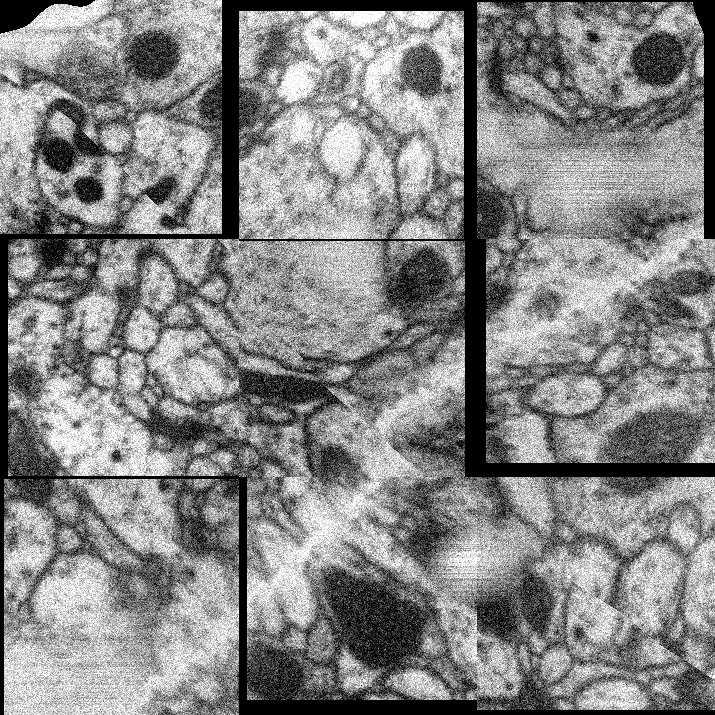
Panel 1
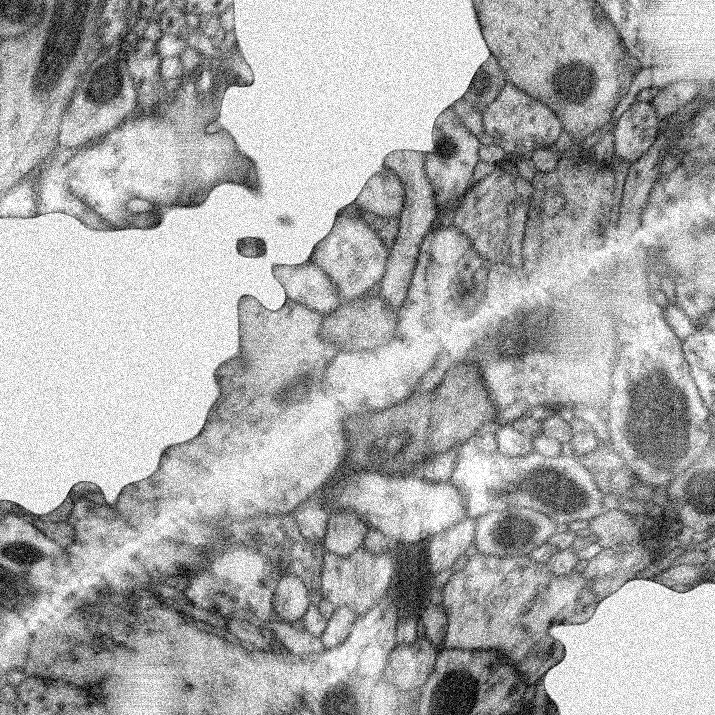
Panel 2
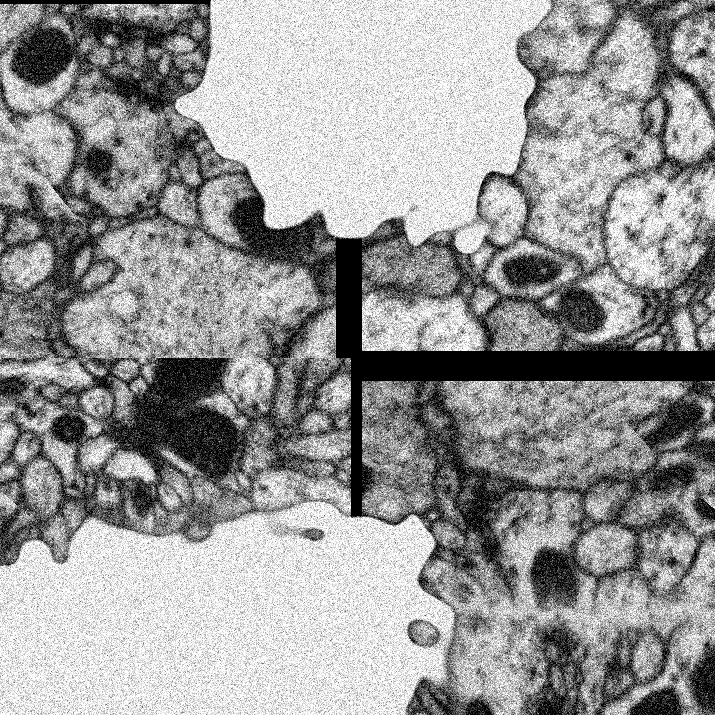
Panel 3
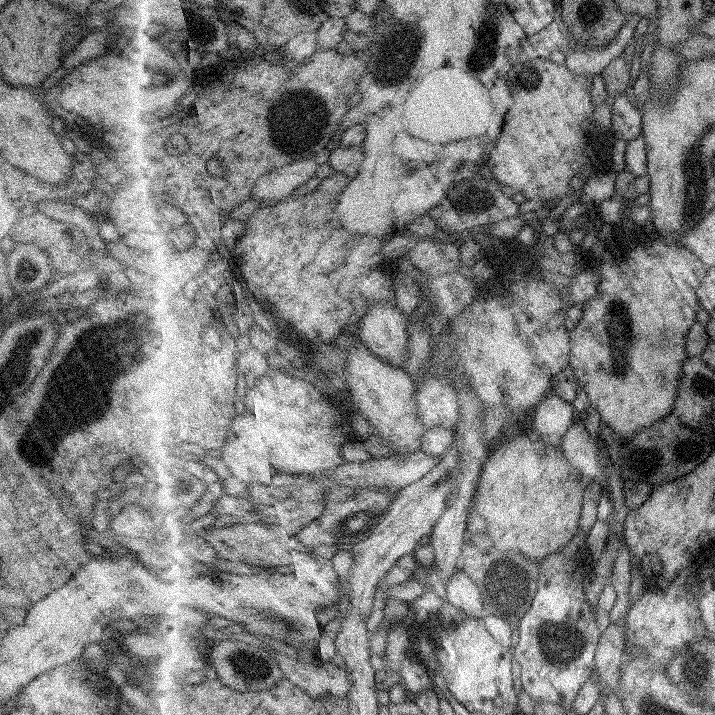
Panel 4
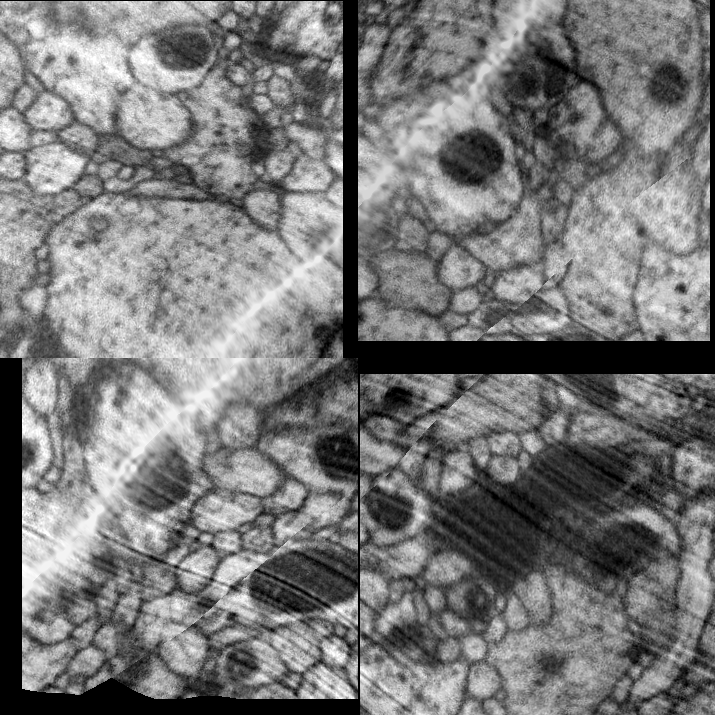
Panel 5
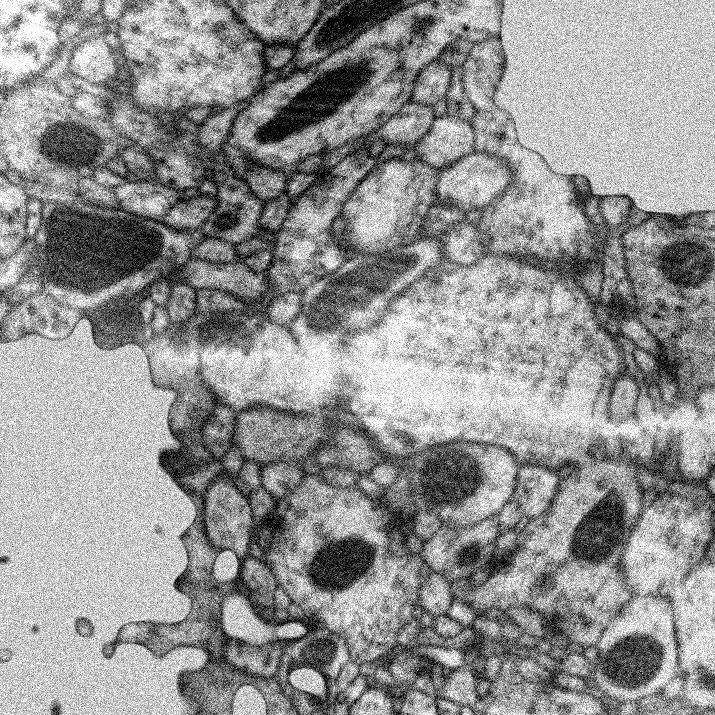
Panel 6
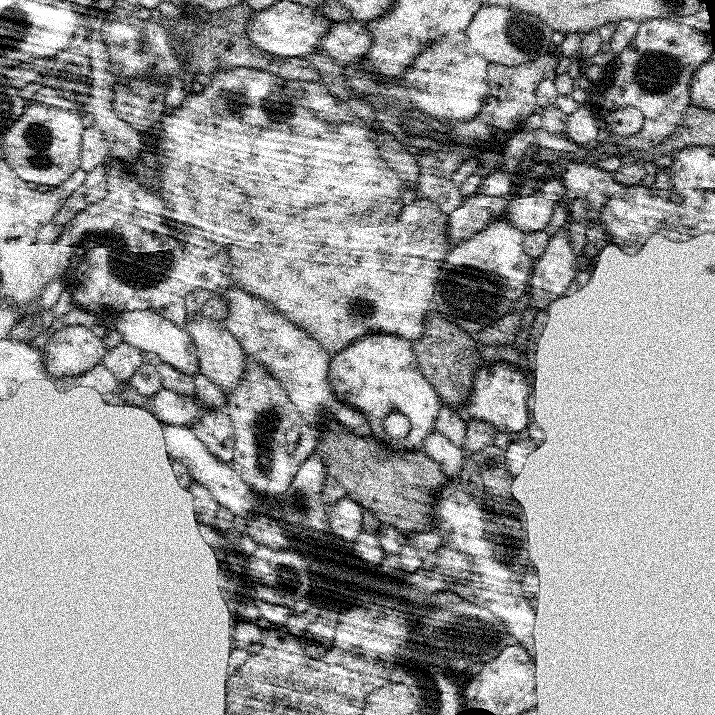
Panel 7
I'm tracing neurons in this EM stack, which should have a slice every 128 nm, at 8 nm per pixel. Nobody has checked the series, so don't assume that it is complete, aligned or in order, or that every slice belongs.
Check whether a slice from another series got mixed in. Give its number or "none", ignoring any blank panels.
4

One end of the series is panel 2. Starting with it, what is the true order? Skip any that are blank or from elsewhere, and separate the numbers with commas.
2, 7, 5, 3, 6, 1

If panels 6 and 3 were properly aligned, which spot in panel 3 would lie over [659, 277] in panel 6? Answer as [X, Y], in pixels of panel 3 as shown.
[388, 472]

